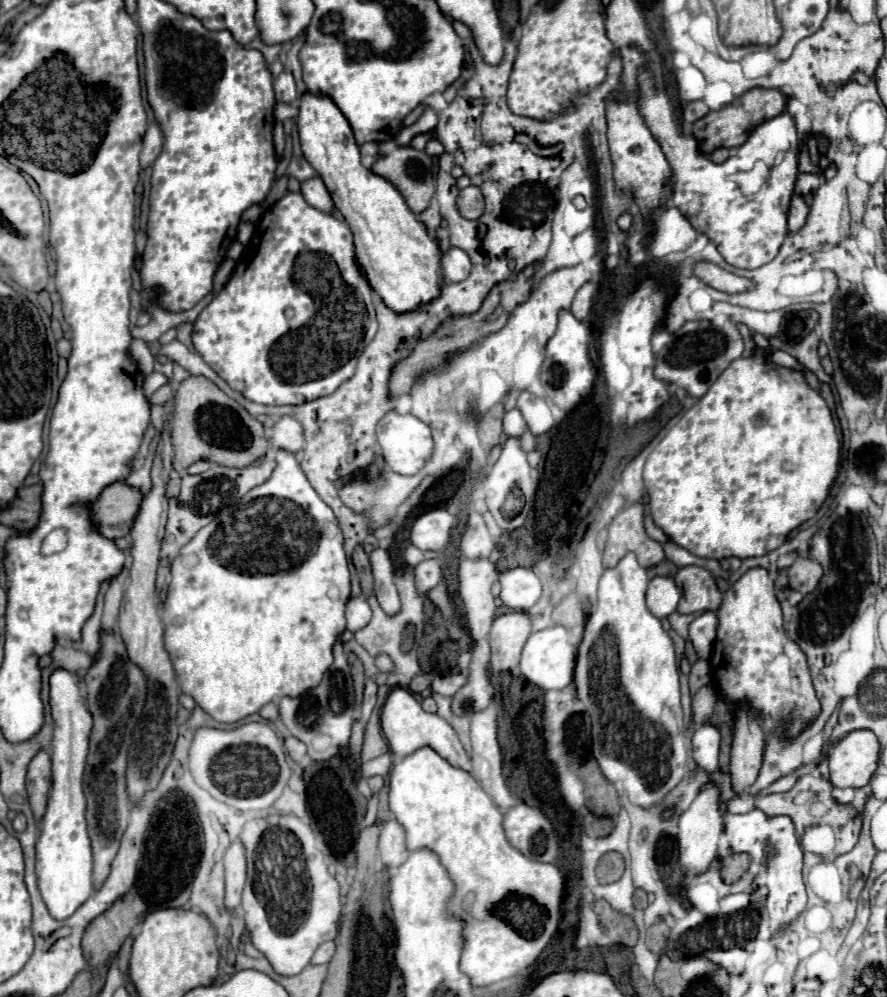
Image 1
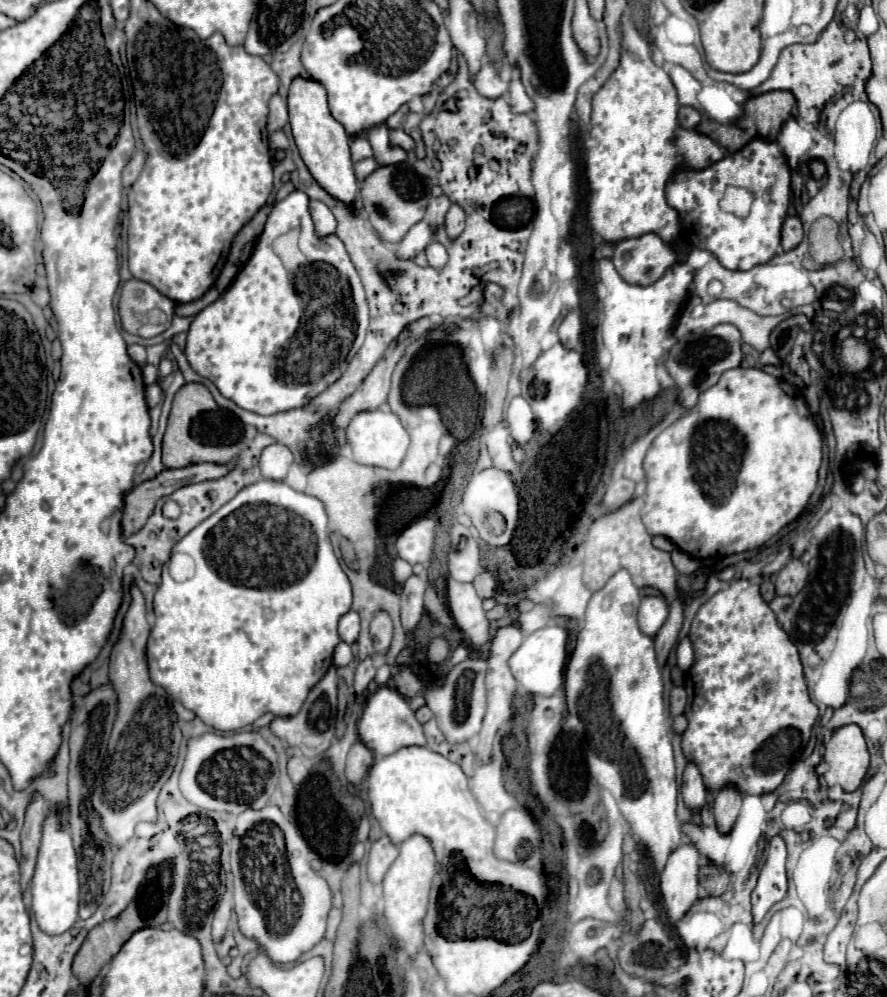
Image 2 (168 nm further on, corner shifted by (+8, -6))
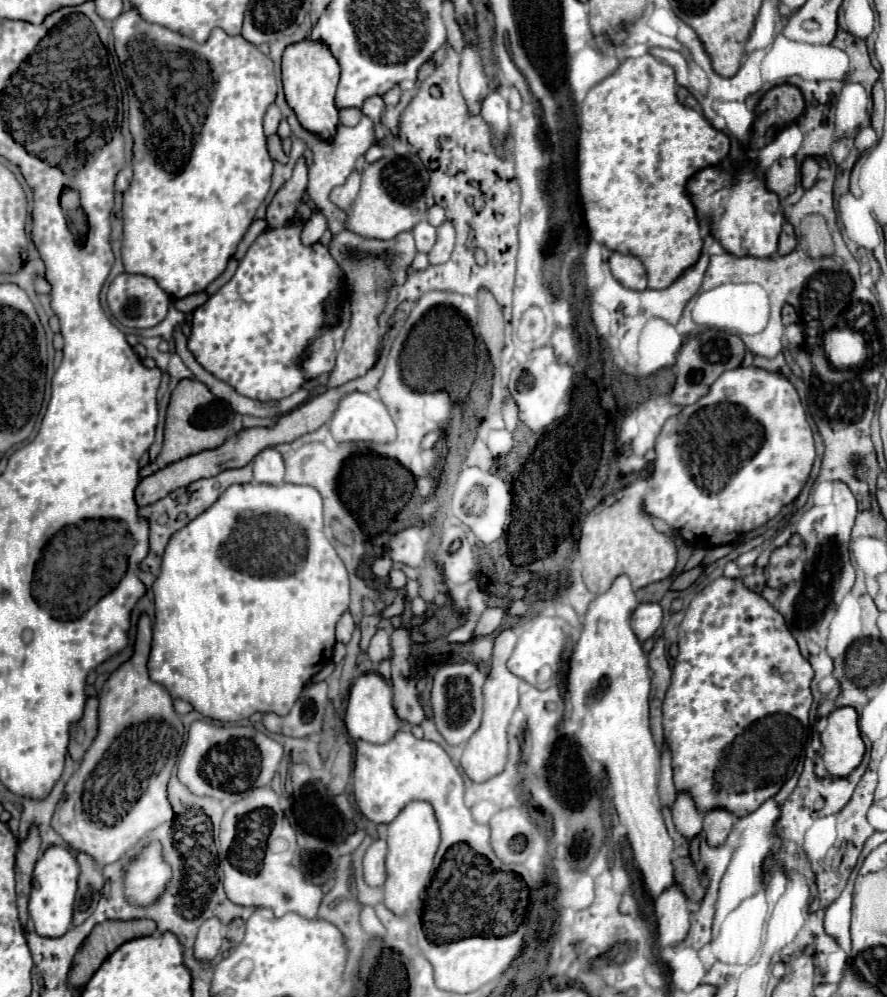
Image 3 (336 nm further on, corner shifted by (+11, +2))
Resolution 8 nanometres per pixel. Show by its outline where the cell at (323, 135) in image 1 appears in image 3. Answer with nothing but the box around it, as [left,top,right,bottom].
[283,40,339,140]

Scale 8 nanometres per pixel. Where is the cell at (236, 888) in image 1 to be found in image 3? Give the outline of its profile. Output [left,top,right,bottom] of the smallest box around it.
[193,918,223,962]

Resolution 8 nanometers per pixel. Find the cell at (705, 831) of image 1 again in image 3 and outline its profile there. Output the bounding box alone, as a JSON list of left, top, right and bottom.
[655,886,689,946]

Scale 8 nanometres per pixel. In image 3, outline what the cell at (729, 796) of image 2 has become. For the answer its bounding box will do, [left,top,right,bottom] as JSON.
[703,810,735,846]

